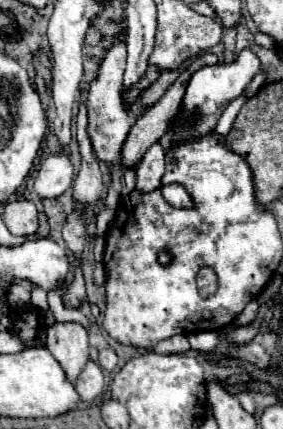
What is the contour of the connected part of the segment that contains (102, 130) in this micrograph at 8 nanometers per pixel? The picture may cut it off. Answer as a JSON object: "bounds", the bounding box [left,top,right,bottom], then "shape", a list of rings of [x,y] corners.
{"bounds":[85,37,133,237],"shape":[[[119,37],[113,47],[107,51],[107,57],[105,61],[101,63],[99,67],[99,73],[97,73],[97,79],[91,83],[91,89],[89,89],[89,97],[85,101],[87,105],[87,115],[89,115],[89,125],[87,125],[87,133],[89,133],[89,141],[93,145],[93,153],[95,157],[99,157],[101,161],[107,163],[109,171],[111,171],[111,177],[113,177],[113,183],[109,187],[109,193],[107,193],[107,199],[105,199],[105,209],[101,209],[101,213],[97,213],[97,235],[99,237],[105,237],[105,233],[109,231],[109,225],[117,213],[117,207],[119,207],[119,181],[123,177],[123,167],[119,165],[119,155],[121,155],[121,147],[127,139],[127,133],[133,125],[133,119],[131,115],[123,109],[123,97],[121,97],[121,81],[123,81],[123,71],[125,71],[125,55],[127,55],[127,49],[123,47],[125,39]]]}

